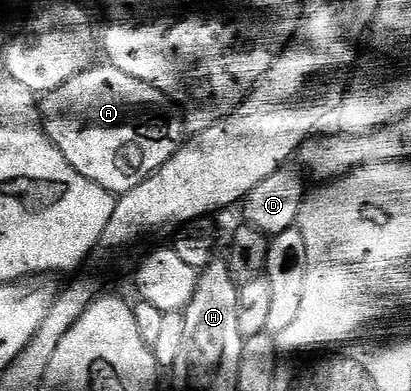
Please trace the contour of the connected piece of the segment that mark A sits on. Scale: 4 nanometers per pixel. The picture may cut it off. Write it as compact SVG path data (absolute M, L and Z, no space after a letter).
M95 65L55 91L47 92L40 107L47 116L58 115L58 135L53 136L53 141L56 149L64 153L64 161L80 177L88 177L88 181L111 191L115 197L136 189L140 181L171 159L184 142L184 120L179 108L152 85L136 81L136 77L128 77L128 73L120 73L120 69L109 65Z

